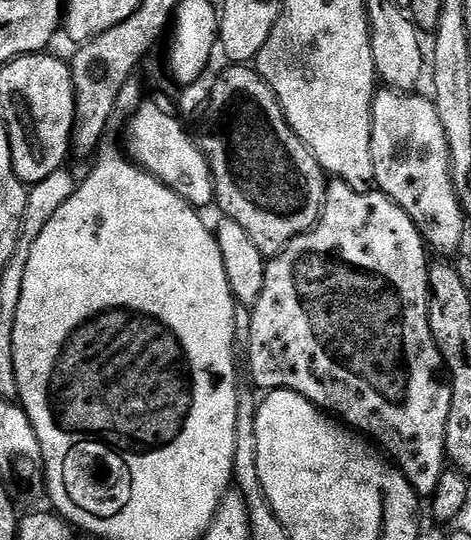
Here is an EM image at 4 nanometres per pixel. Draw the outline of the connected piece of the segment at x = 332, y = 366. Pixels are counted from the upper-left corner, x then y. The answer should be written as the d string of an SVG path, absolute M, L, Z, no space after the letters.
M328 182L327 199L323 203L323 213L319 216L318 223L311 230L289 241L289 245L285 245L283 252L268 262L265 289L261 289L261 297L257 297L254 307L251 308L251 330L245 340L247 359L251 362L251 379L257 386L263 387L264 392L292 391L297 393L324 412L338 417L356 432L367 437L375 435L374 442L390 456L394 466L402 471L411 488L415 490L416 496L419 497L434 495L437 481L441 481L441 473L445 469L447 459L445 429L451 408L449 376L443 365L443 354L433 341L433 333L427 316L429 302L427 286L429 258L427 259L427 255L429 256L429 251L423 242L423 236L419 234L419 230L415 228L413 221L405 213L405 209L398 207L388 195L378 189L355 191L347 183Z

